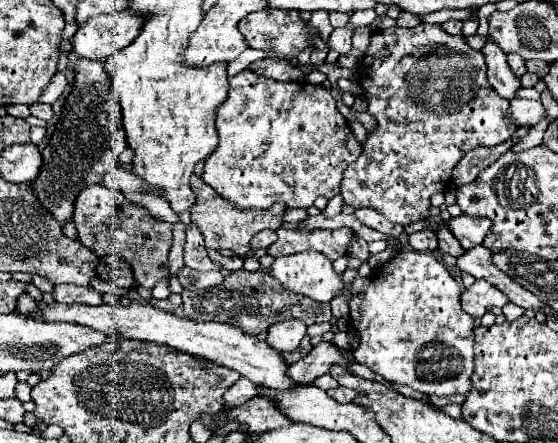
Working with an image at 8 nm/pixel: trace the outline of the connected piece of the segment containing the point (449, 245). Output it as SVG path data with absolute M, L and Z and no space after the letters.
M439 223L439 227L437 227L437 239L439 239L439 249L443 251L443 253L449 253L449 255L453 255L453 257L459 257L461 255L461 245L459 245L459 241L455 239L455 235L449 231L449 225L445 225L445 223Z

